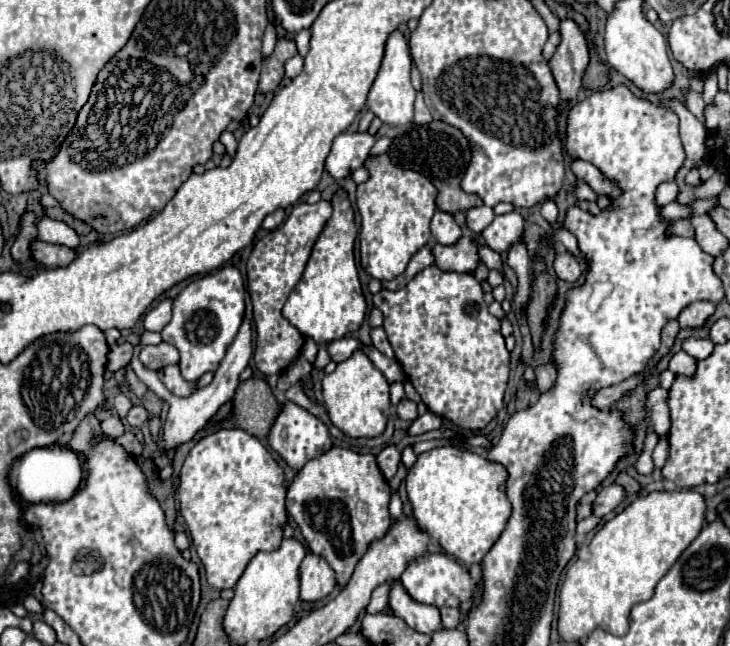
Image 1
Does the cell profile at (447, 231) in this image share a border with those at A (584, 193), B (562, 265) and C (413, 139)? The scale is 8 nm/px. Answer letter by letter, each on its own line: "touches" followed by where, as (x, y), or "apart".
A: apart
B: apart
C: touches (445, 211)

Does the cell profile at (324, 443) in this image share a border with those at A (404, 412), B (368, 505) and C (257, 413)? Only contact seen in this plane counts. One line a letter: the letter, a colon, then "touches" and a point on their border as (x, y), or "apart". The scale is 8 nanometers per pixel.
A: apart
B: touches (314, 457)
C: touches (275, 421)

